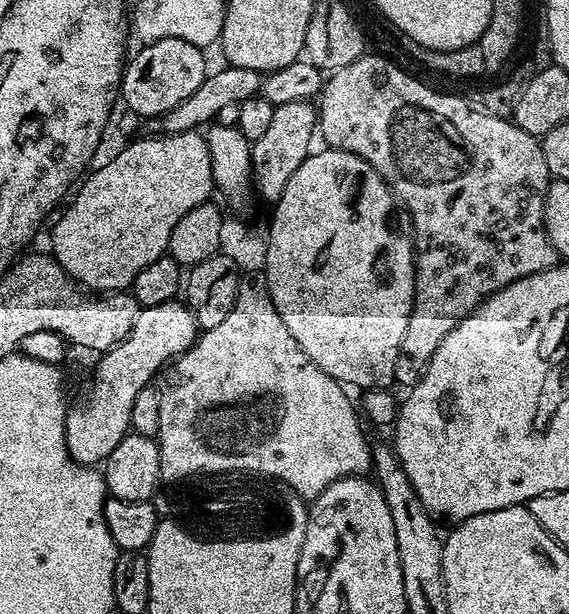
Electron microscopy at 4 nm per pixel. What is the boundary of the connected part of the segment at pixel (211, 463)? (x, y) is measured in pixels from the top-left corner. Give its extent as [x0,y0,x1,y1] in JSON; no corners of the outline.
[158,275,372,502]

